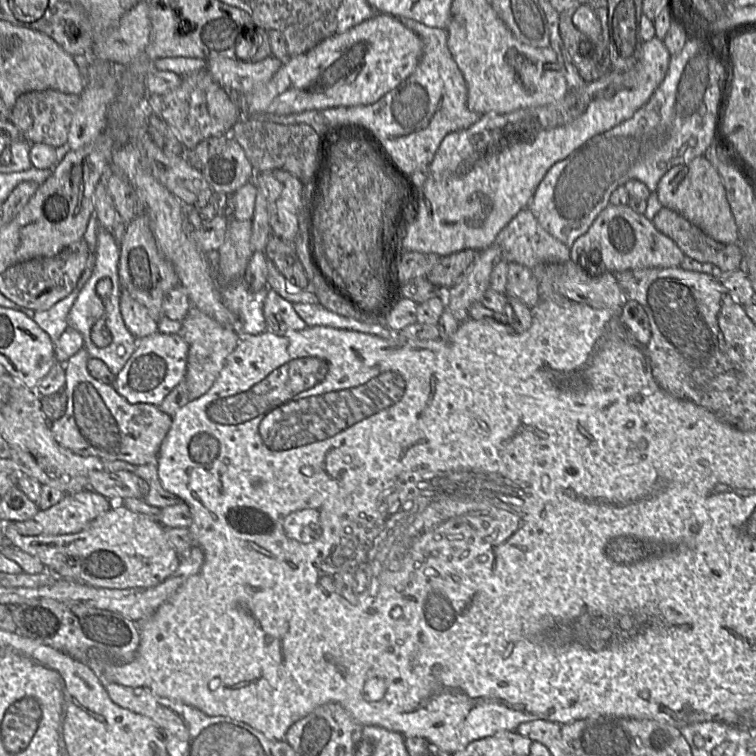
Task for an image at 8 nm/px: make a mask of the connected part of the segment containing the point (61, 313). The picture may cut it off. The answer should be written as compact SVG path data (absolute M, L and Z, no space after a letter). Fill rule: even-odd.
M78 283L72 293L69 294L67 297L58 301L46 310L36 311L32 317L32 319L39 325L39 327L50 336L53 343L56 343L62 333L68 328L67 318L69 311L73 306L78 294L80 293L80 291L75 291L77 286Z

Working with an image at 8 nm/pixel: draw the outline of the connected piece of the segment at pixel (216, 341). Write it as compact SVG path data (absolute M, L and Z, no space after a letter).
M191 306L186 317L181 321L178 333L188 345L186 383L190 401L204 395L220 374L227 357L236 348L240 332L226 327L209 317L198 308Z

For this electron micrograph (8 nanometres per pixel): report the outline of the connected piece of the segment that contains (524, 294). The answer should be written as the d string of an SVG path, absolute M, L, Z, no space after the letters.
M508 263L506 292L507 296L520 299L530 309L540 301L539 284L530 268L521 264Z

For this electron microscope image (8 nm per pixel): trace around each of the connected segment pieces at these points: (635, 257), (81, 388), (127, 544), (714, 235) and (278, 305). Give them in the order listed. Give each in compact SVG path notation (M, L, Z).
M608 204L588 231L570 248L570 260L582 266L592 276L600 275L605 271L617 273L632 269L679 267L683 259L684 253L672 239L661 233L644 214L636 213L628 205Z
M82 347L64 364L68 401L65 414L50 423L55 440L81 456L122 460L135 466L156 462L172 417L152 404L132 404L113 385L95 379L87 368L89 359L87 350Z
M113 503L108 511L98 516L77 533L62 535L23 535L14 524L5 523L4 536L8 543L39 559L58 578L80 581L98 588L149 588L158 585L178 568L181 556L167 539L165 527L157 520L136 513L122 503Z
M704 156L671 168L659 181L656 193L663 207L677 211L717 242L739 242L738 228L716 168Z
M269 289L264 300L263 314L267 330L275 334L287 331L299 331L307 327L293 308L293 303L282 298L274 290Z

